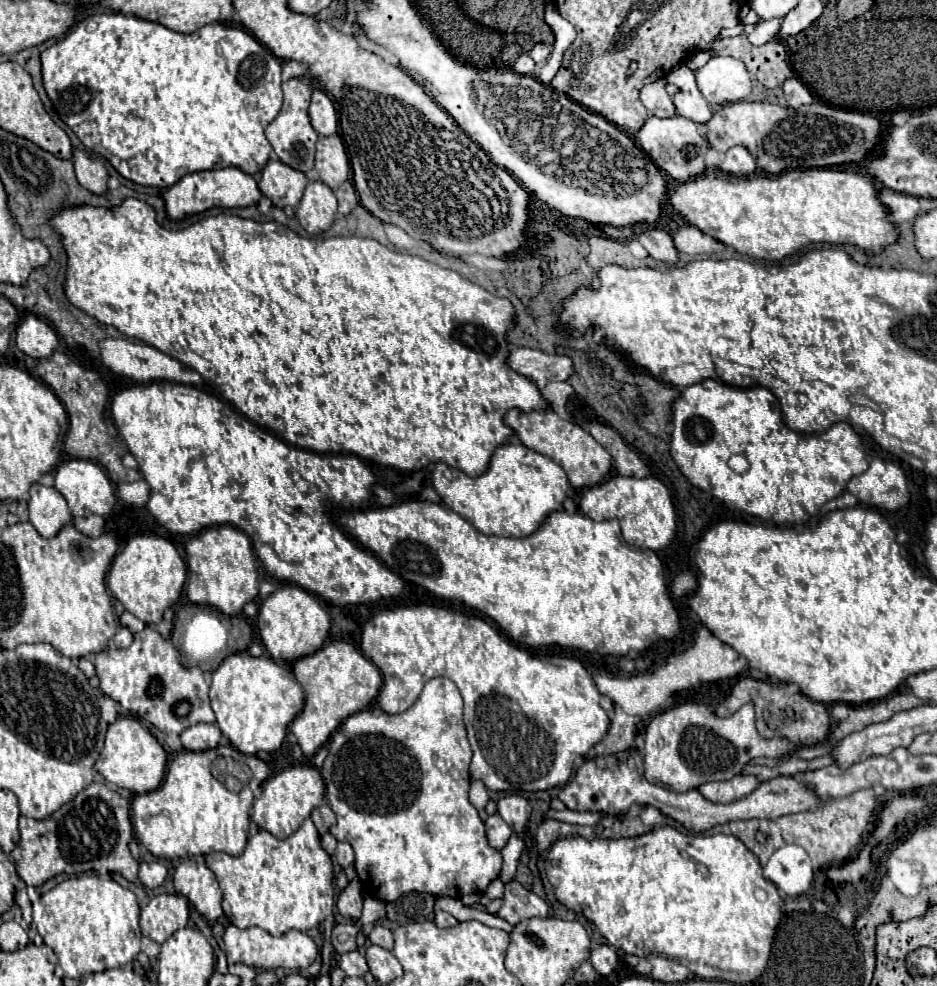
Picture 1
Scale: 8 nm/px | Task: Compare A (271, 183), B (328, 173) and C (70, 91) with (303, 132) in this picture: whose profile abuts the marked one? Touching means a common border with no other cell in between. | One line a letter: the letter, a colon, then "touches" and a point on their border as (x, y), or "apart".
A: touches (292, 166)
B: touches (314, 154)
C: touches (274, 118)

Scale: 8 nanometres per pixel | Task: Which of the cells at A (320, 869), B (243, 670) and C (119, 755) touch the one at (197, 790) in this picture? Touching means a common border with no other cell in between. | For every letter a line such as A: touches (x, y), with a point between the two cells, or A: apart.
A: touches (227, 852)
B: touches (244, 752)
C: touches (158, 786)

